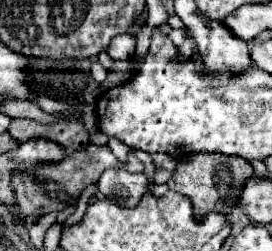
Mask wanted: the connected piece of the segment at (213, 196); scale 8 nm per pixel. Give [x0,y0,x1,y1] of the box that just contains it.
[168,152,254,216]

